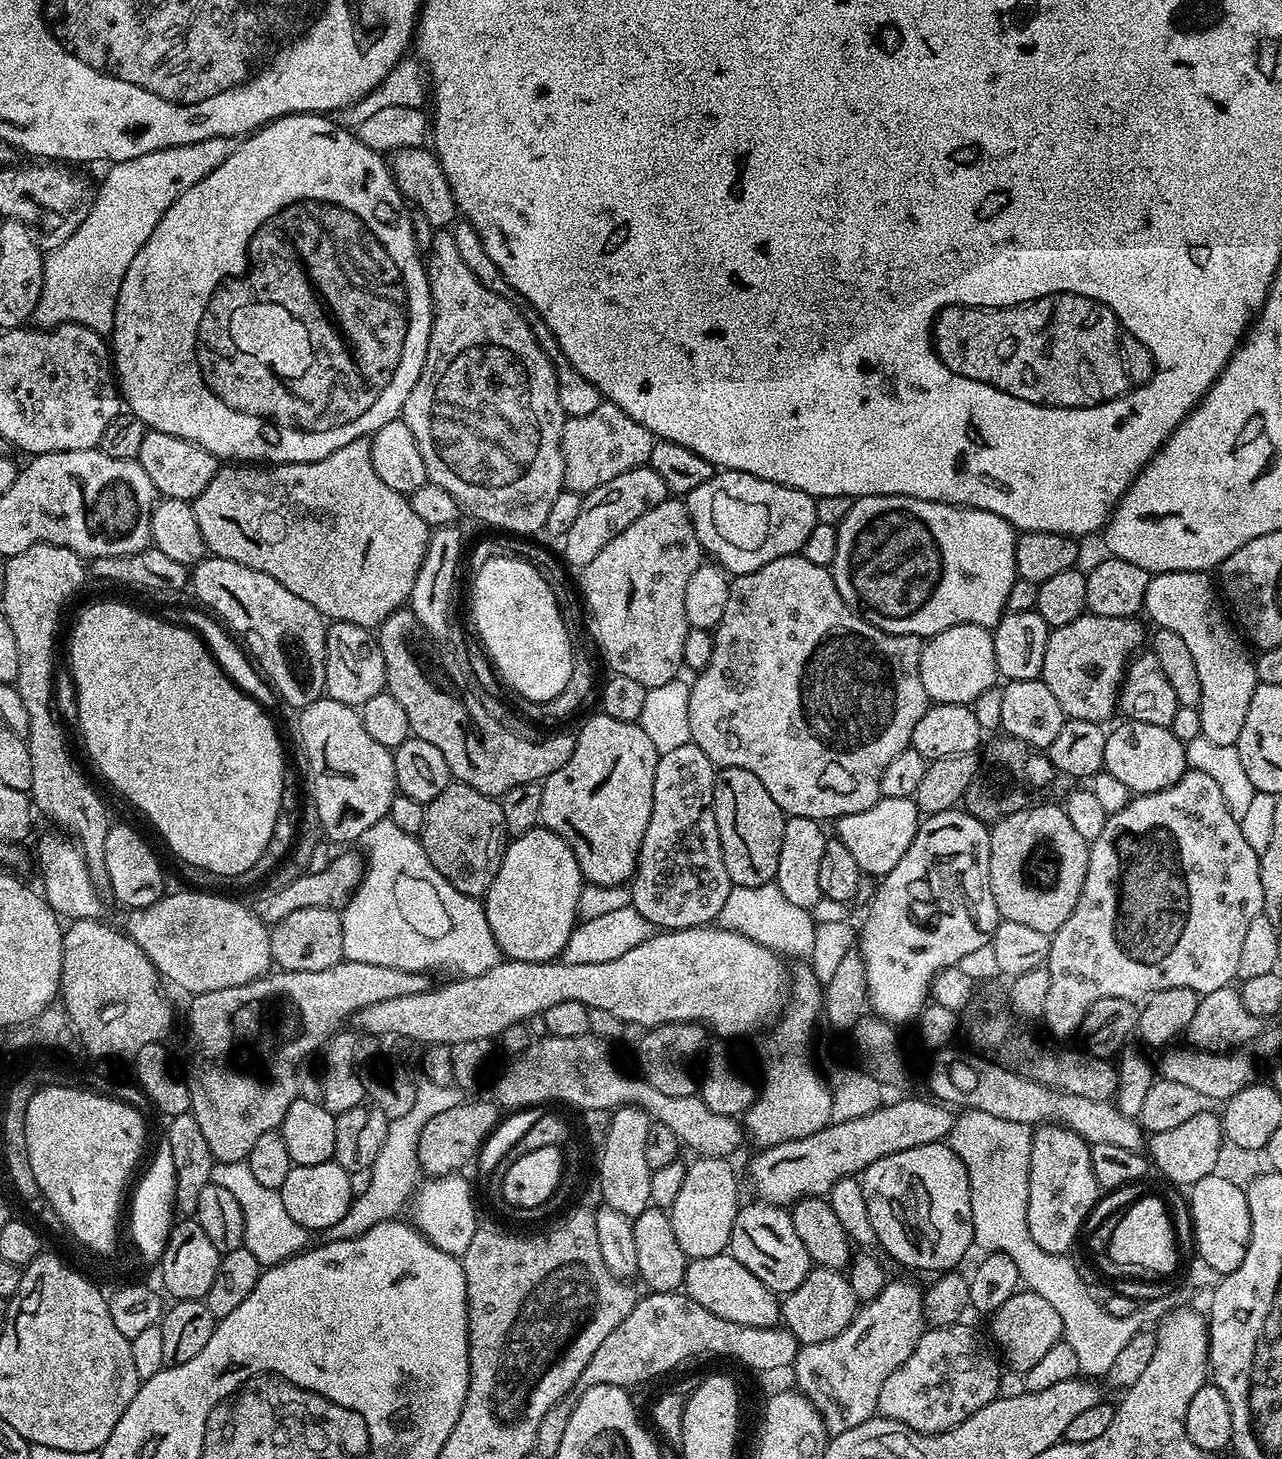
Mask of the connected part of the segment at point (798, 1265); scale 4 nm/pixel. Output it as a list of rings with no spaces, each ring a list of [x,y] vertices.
[[[755,1203],[745,1208],[743,1205],[736,1213],[728,1239],[730,1255],[742,1262],[742,1266],[746,1266],[746,1270],[750,1270],[750,1274],[754,1274],[754,1278],[771,1292],[787,1294],[798,1290],[814,1265],[806,1246],[802,1246],[802,1238],[798,1238],[798,1230],[794,1230],[792,1213],[779,1204]]]

